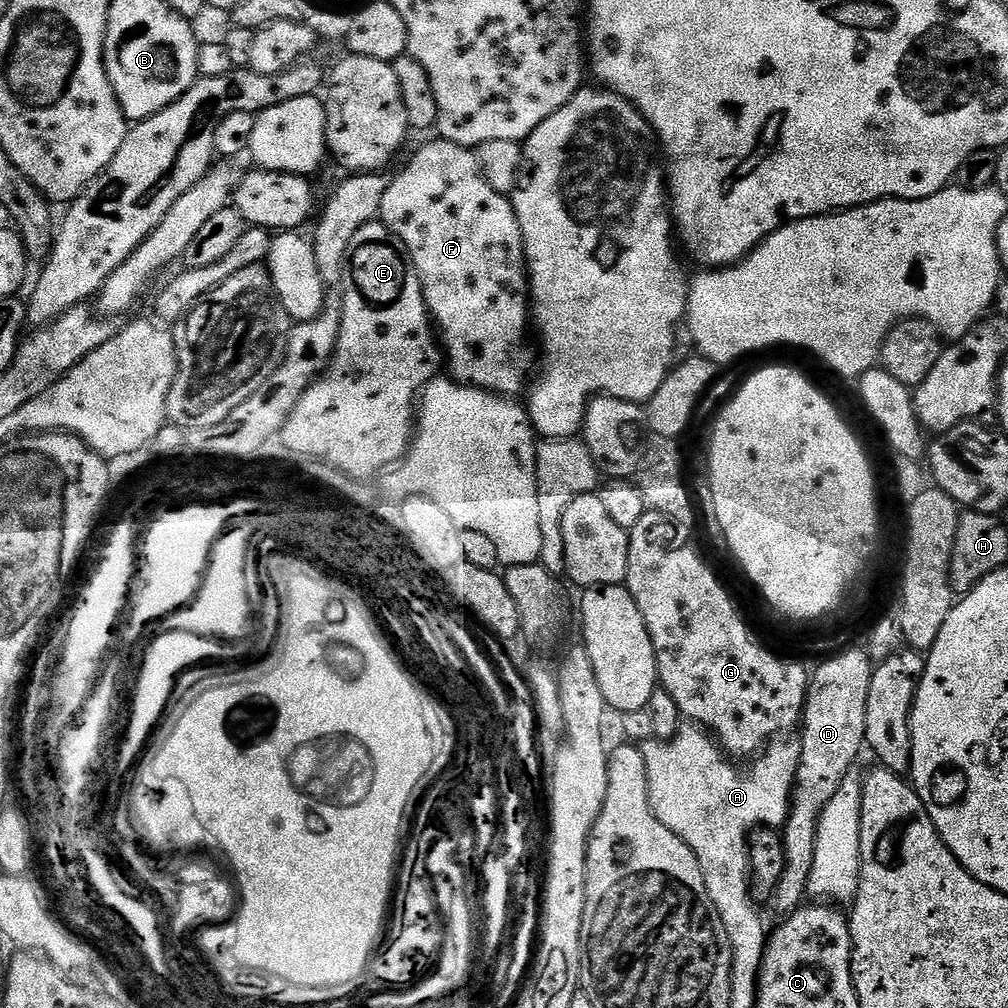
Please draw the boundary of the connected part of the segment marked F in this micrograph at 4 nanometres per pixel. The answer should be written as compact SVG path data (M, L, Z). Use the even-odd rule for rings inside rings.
M435 139L430 141L425 148L418 149L416 157L396 177L392 176L389 179L388 189L382 198L378 216L383 224L404 243L414 266L418 270L418 278L422 282L422 290L424 291L424 301L428 307L428 314L432 317L432 323L438 329L438 340L442 345L442 352L446 357L446 368L448 364L449 370L447 369L447 371L450 373L451 379L458 384L470 384L474 388L484 388L487 392L494 392L498 396L516 398L519 397L520 391L522 391L521 393L525 391L534 372L534 356L532 360L531 350L524 348L524 339L528 336L528 328L530 332L530 289L528 287L528 265L524 258L522 230L518 226L518 218L512 208L511 199L505 193L494 190L494 186L490 186L490 182L484 177L484 172L480 169L477 153L473 149L463 148L449 140Z

